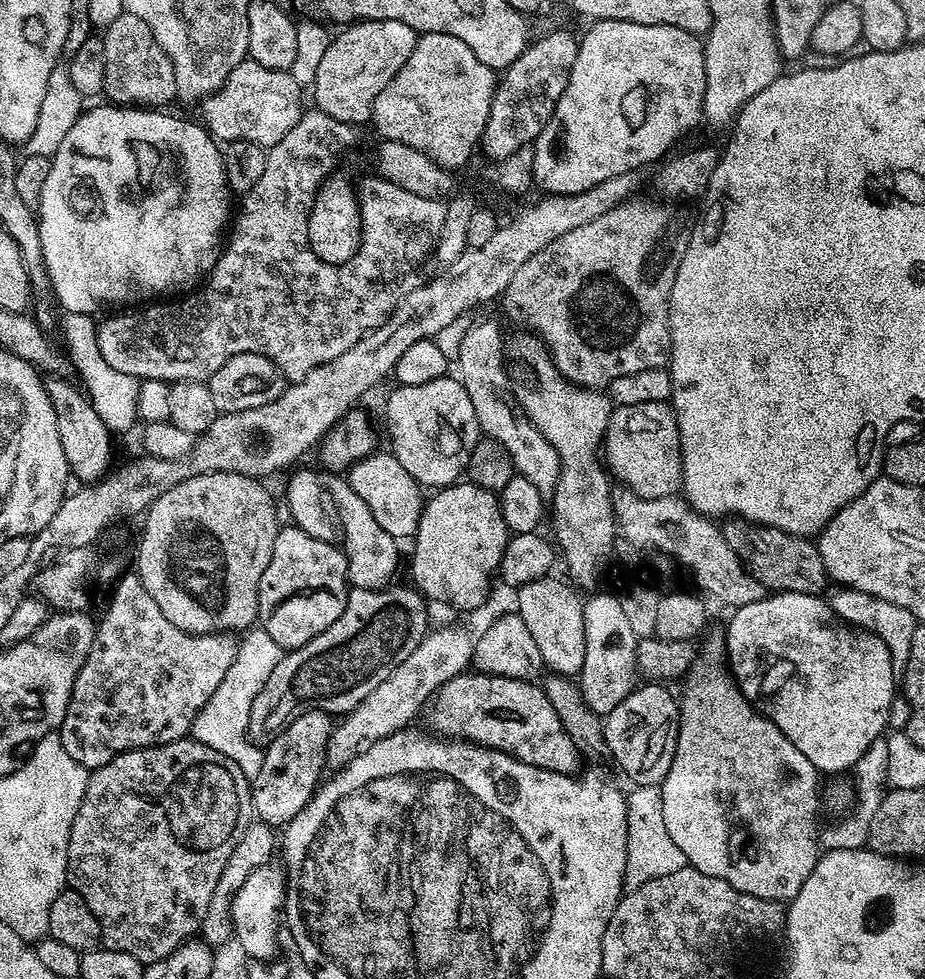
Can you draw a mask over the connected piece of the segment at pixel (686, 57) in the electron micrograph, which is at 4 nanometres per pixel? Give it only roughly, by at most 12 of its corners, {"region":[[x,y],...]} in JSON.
{"region":[[597,20],[534,142],[573,196],[655,165],[703,117],[704,46]]}

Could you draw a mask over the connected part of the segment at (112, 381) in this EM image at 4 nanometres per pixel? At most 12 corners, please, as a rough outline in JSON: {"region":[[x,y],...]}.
{"region":[[64,312],[64,340],[113,433],[138,424],[140,381],[104,361],[91,315]]}

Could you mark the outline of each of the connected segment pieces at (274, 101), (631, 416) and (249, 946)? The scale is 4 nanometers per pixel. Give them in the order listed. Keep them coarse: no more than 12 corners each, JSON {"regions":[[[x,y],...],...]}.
{"regions":[[[249,58],[204,97],[217,141],[267,150],[300,121],[302,85]],[[613,407],[607,471],[638,498],[676,496],[684,459],[675,412]],[[269,862],[231,906],[237,945],[271,961],[282,930],[287,873]]]}

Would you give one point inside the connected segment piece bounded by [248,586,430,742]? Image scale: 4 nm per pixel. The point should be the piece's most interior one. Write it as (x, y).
(378, 629)

